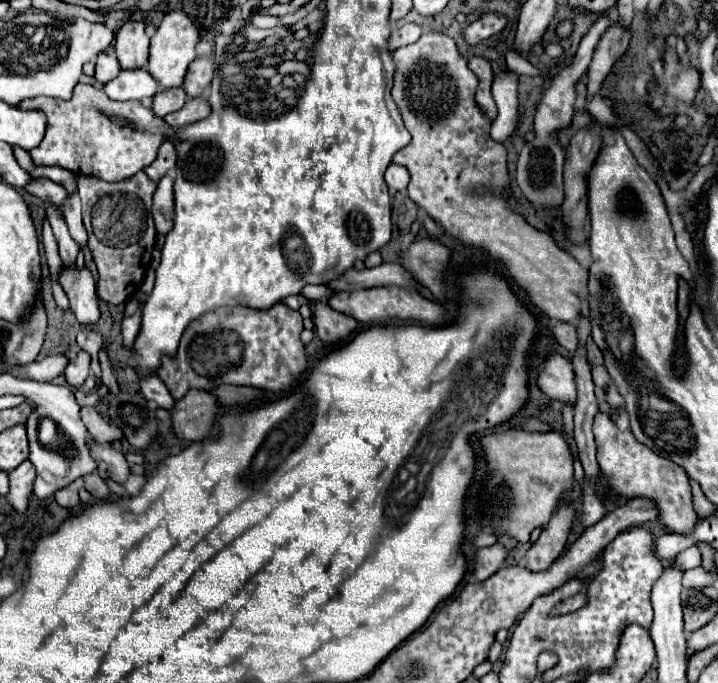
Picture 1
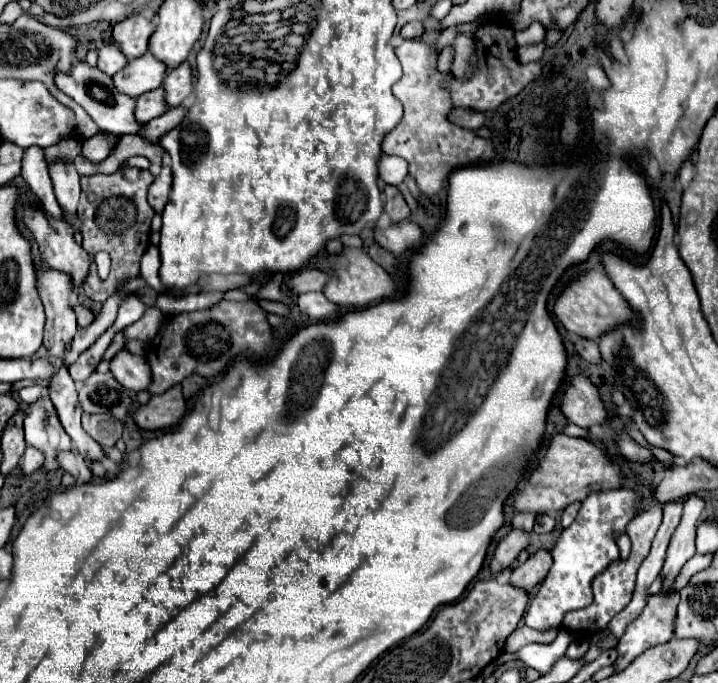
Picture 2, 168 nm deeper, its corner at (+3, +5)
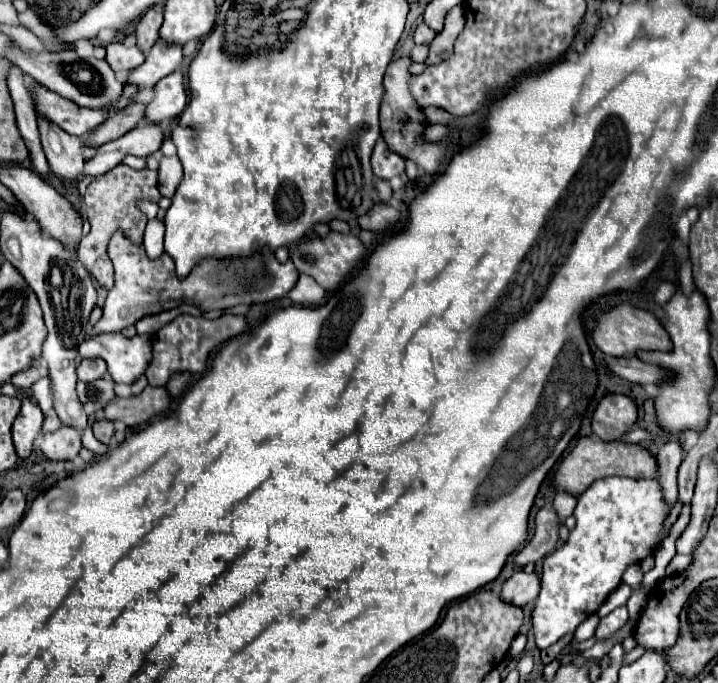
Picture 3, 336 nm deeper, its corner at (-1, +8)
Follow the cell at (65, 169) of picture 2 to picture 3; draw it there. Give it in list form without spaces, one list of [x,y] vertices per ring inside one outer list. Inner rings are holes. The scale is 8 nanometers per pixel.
[[[38,114],[38,130],[40,130],[42,148],[52,172],[64,180],[78,178],[84,166],[80,138],[66,134],[62,128],[48,122],[40,114]]]

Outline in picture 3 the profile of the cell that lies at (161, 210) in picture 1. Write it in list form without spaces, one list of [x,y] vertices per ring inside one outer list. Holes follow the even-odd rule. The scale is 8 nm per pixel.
[[[162,156],[158,170],[158,190],[162,196],[172,198],[182,180],[182,164],[178,156]]]

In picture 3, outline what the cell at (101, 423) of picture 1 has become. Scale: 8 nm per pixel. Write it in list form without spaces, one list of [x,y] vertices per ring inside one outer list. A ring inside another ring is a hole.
[[[98,420],[94,422],[94,436],[102,442],[102,444],[110,444],[112,436],[114,436],[114,422],[108,420]]]

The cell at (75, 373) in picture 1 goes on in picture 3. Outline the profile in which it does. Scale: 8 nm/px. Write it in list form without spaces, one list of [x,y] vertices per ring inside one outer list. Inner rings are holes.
[[[90,358],[90,360],[82,360],[76,368],[76,374],[82,382],[94,382],[98,378],[102,378],[106,374],[106,362],[100,358]]]

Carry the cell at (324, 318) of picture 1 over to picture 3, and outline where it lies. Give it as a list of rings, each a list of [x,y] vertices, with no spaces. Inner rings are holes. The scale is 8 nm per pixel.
[[[300,274],[296,286],[288,292],[288,298],[300,306],[320,306],[326,302],[326,290],[318,286],[312,276]]]

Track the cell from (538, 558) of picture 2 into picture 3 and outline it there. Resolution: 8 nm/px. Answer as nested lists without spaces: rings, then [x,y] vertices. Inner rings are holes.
[[[516,572],[510,576],[500,592],[500,600],[506,604],[514,606],[526,606],[532,602],[540,592],[540,580],[536,574],[526,574],[526,572]]]

